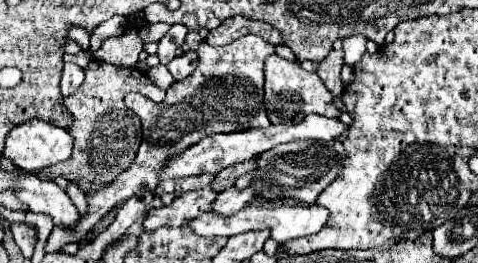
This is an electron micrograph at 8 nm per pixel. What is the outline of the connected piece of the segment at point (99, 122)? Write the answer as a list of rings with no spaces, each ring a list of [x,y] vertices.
[[[93,61],[85,69],[83,85],[77,89],[75,95],[65,99],[65,107],[73,115],[73,123],[67,129],[69,135],[75,137],[71,159],[31,173],[39,175],[39,179],[55,179],[63,175],[67,181],[75,183],[83,193],[97,191],[97,187],[113,183],[113,179],[133,163],[137,147],[141,143],[139,117],[123,103],[129,91],[139,91],[155,103],[165,99],[165,91],[155,87],[145,73],[137,69],[121,69],[103,61]]]

